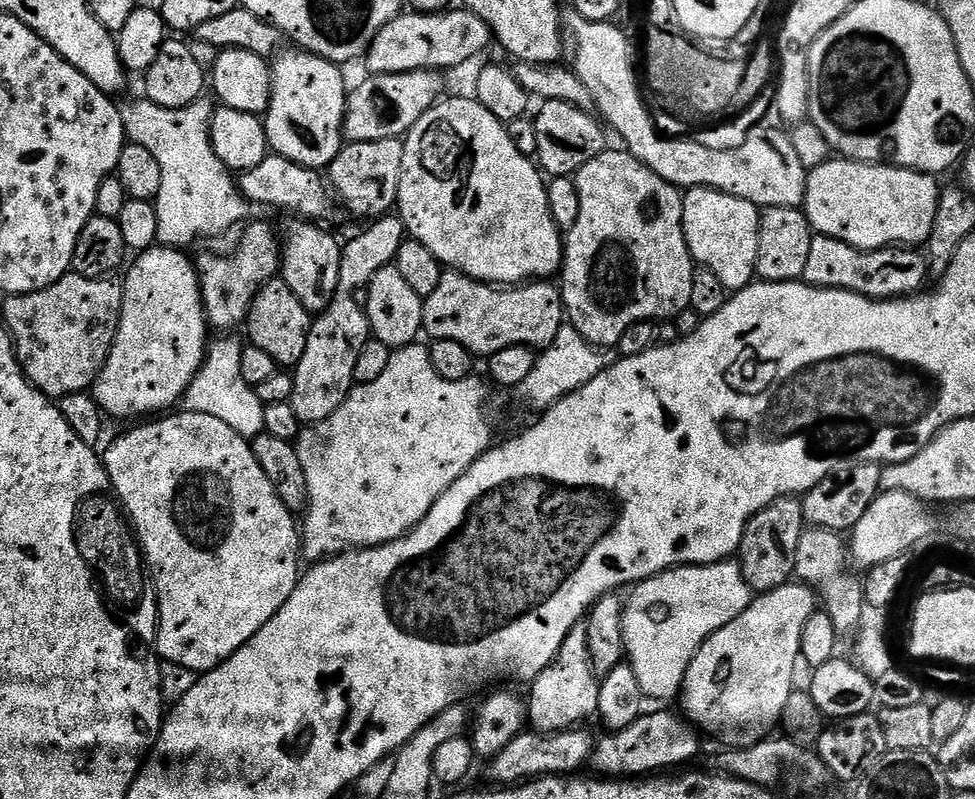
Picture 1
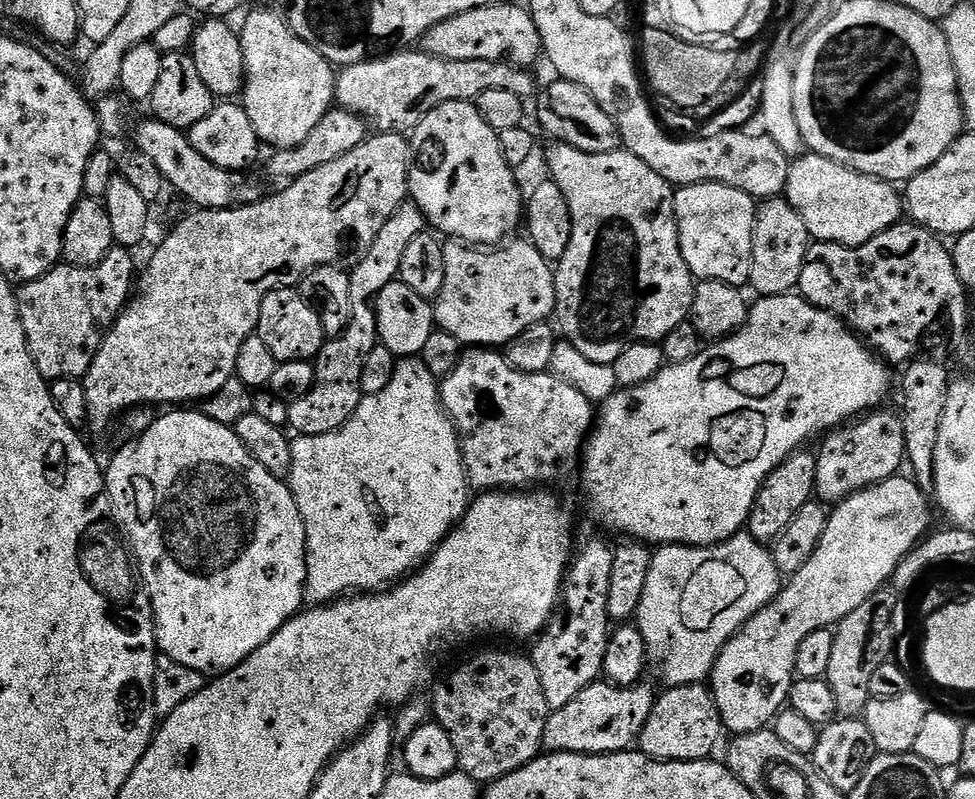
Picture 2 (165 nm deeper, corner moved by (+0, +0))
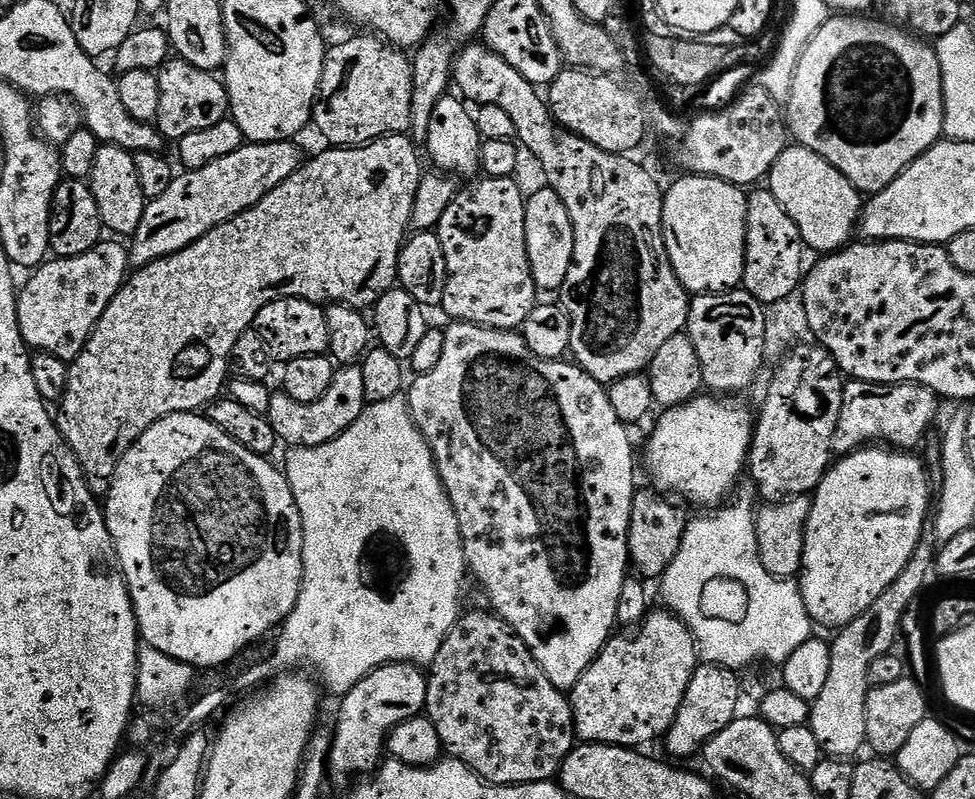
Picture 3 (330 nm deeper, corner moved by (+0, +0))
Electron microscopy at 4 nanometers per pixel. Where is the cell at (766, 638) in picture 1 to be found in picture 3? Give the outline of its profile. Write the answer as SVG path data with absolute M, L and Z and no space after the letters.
M869 446L860 449L859 452L851 452L848 456L837 459L832 467L829 468L812 496L812 510L808 519L808 529L804 539L804 553L802 554L802 566L800 567L800 575L798 577L802 598L806 602L806 610L810 614L812 621L817 625L825 624L826 627L832 628L831 630L845 628L847 624L854 622L854 618L858 618L866 610L870 610L870 606L874 606L874 602L878 602L880 595L900 577L902 570L906 570L906 566L911 562L914 550L918 546L920 536L929 523L930 509L934 504L934 488L933 485L932 488L928 485L928 475L930 475L929 469L921 457L919 460L916 454L913 454L911 451L889 450L884 446Z

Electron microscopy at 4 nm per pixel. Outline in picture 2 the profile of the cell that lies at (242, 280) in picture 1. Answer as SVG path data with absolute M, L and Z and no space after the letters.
M380 132L372 134L363 140L350 154L342 154L342 158L334 158L334 162L326 162L326 166L318 166L318 170L310 170L310 174L302 174L298 179L285 183L281 192L265 195L264 199L253 204L244 204L240 208L202 208L192 210L185 220L176 224L176 229L156 248L156 253L148 260L148 269L143 269L138 280L138 291L129 299L125 309L120 313L112 326L112 331L106 334L98 354L94 354L94 362L90 362L90 370L82 383L86 390L86 406L88 407L87 423L92 424L96 432L104 432L108 423L119 412L127 408L136 408L139 404L172 404L168 406L192 406L197 402L209 400L226 382L230 382L236 375L238 350L242 350L242 342L250 338L258 326L258 314L262 310L262 302L266 294L279 288L296 288L300 281L312 271L327 264L337 266L351 266L360 261L374 246L374 238L378 238L378 230L390 222L394 210L409 199L408 175L414 163L412 145L399 132Z

